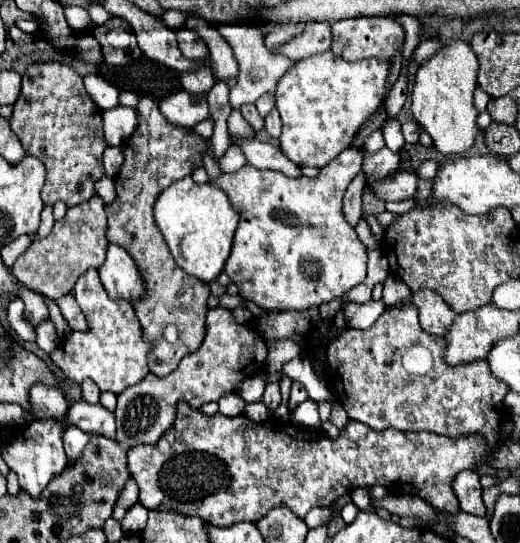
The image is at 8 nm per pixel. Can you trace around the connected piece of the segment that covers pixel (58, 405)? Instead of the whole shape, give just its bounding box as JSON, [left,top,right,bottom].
[31,385,69,419]

